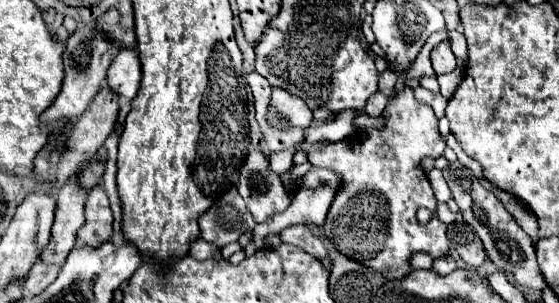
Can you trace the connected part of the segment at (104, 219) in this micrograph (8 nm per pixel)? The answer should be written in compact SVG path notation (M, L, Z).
M101 185L89 191L89 203L85 205L85 225L77 231L77 237L89 247L99 247L113 237L113 213Z

